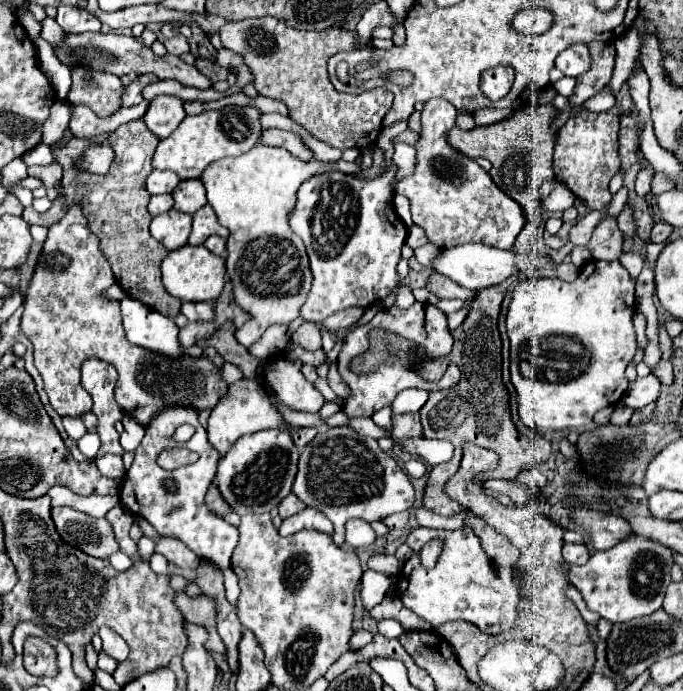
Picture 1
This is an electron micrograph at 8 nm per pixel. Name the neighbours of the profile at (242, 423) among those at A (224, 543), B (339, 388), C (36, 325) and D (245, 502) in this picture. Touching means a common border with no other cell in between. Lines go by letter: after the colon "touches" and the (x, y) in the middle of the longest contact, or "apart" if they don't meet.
A: touches (211, 443)
B: apart
C: touches (222, 396)
D: touches (249, 433)

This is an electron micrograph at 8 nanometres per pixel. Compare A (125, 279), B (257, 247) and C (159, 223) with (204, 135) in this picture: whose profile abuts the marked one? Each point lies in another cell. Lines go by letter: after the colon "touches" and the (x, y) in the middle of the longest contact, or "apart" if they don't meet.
A: touches (153, 155)
B: touches (227, 157)
C: apart

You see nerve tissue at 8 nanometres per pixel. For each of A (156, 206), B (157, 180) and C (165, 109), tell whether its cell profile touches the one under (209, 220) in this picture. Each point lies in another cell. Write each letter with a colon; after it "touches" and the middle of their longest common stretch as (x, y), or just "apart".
A: apart
B: apart
C: apart

